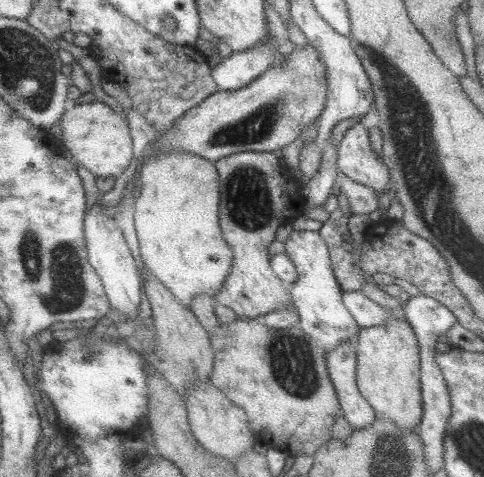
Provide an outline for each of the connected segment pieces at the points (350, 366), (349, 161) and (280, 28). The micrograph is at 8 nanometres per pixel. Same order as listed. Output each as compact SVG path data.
M344 341L330 349L325 359L330 380L342 407L342 416L356 430L372 425L376 418L375 410L359 392L356 382L357 358L351 342Z
M361 123L346 130L343 140L337 146L337 168L346 177L372 187L372 190L385 192L393 188L390 170L385 166L381 155L370 146L369 130Z
M265 4L265 15L267 22L267 39L265 43L260 43L248 50L233 52L231 56L222 59L221 62L211 70L212 78L220 90L231 91L238 90L243 86L248 86L250 82L256 80L259 74L275 64L274 58L277 58L283 49L291 46L288 38L287 25L279 17L278 11L274 10L272 5Z

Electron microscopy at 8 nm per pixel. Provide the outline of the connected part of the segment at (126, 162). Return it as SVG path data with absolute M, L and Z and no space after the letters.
M97 100L81 103L79 106L68 106L60 119L63 139L59 144L68 150L74 160L85 166L88 171L102 178L121 175L132 162L133 139L127 120L115 112L106 103Z

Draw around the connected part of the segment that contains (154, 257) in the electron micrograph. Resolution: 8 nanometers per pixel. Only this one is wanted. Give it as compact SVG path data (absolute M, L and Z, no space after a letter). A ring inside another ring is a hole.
M160 152L156 156L144 156L144 161L141 164L140 170L140 188L139 195L134 201L134 218L135 229L137 230L137 239L139 240L139 254L142 262L148 269L154 273L154 276L168 289L170 292L187 307L191 305L191 300L198 295L205 294L215 298L215 294L221 291L225 278L231 269L231 264L234 262L234 253L228 247L226 239L223 237L222 229L219 223L219 202L220 202L220 174L215 167L215 163L202 156L196 154L188 154L186 152Z

